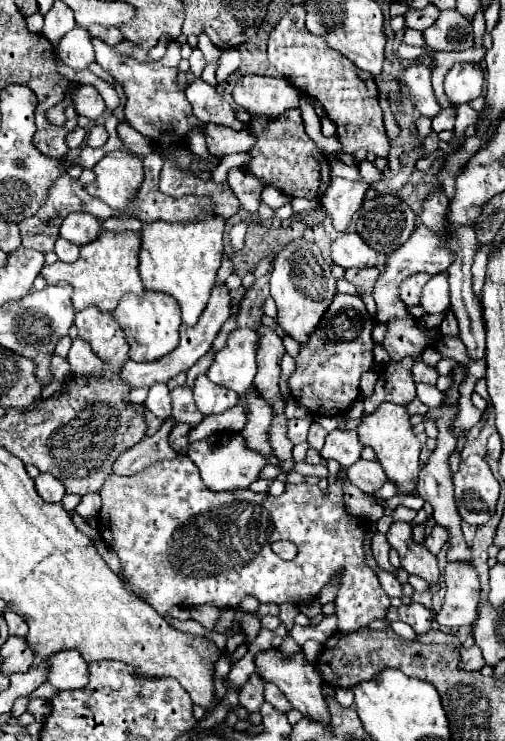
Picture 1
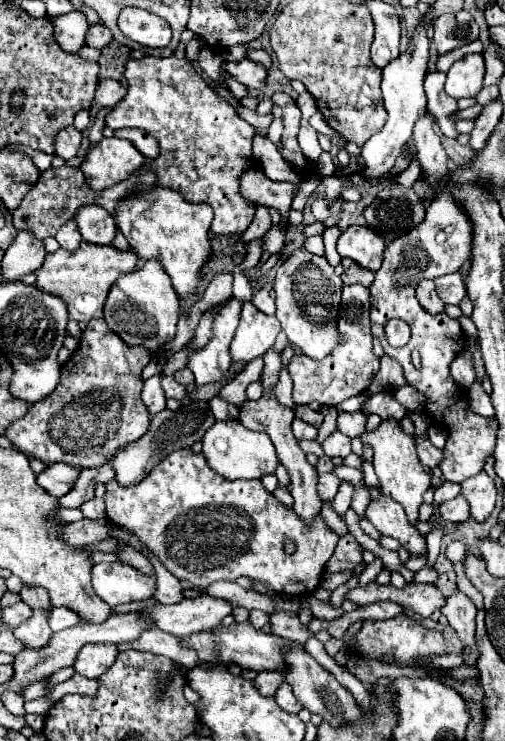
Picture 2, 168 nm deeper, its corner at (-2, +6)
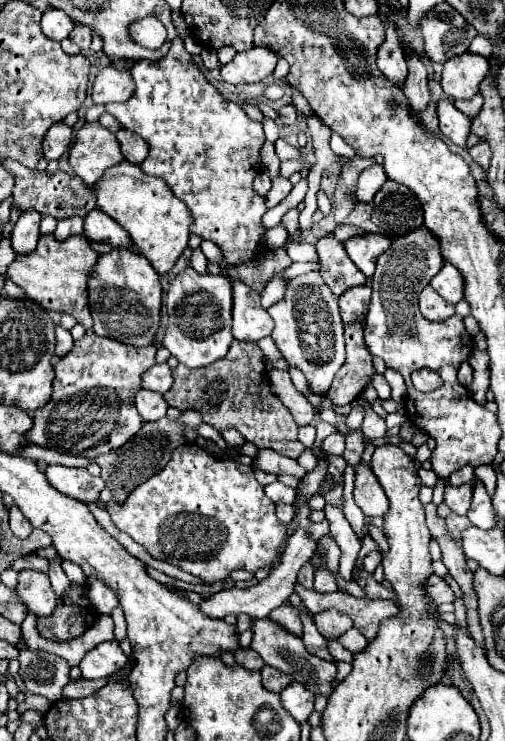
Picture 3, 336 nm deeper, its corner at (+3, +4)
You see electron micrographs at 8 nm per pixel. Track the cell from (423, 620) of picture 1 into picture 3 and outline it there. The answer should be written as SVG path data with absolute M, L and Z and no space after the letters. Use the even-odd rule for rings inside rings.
M432 574L432 576L426 580L424 590L426 590L426 596L430 598L430 602L432 602L434 606L440 606L440 604L444 604L444 602L452 602L452 600L456 598L454 592L450 590L450 586L448 586L440 576L436 576L436 574Z

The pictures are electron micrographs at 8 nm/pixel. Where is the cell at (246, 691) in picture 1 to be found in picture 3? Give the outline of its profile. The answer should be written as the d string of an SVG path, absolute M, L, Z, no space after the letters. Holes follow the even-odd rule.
M264 666L262 670L260 670L260 674L262 674L262 686L268 690L268 692L282 692L290 682L292 682L292 678L286 678L284 674L280 674L278 670L274 670L272 666Z

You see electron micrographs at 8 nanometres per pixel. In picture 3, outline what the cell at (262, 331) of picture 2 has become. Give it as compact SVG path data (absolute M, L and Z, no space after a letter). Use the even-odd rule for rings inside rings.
M232 280L234 288L234 322L232 336L240 342L258 342L272 334L272 318L260 306L260 298L248 286Z

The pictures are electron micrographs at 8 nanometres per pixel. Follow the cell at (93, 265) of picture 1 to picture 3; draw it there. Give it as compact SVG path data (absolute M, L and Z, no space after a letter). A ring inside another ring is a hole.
M48 234L40 236L38 248L34 254L30 254L30 258L16 258L8 266L6 274L12 278L14 284L18 284L28 294L28 298L32 298L50 312L74 316L76 322L88 330L92 328L92 314L88 308L88 280L92 276L96 262L98 262L98 252L92 250L84 234L72 236L66 242L50 240Z

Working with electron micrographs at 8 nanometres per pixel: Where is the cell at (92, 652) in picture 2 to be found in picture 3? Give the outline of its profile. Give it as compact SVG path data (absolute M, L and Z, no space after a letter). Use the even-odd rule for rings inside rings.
M110 640L110 642L102 642L102 644L94 646L90 652L86 652L86 656L80 662L80 670L82 670L84 678L96 680L96 678L106 678L106 676L118 672L126 662L128 662L128 658L120 650L118 642Z

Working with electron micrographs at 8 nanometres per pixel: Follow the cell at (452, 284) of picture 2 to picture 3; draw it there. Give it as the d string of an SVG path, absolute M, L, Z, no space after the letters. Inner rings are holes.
M450 262L432 278L430 286L448 302L448 304L458 304L462 300L462 276Z

